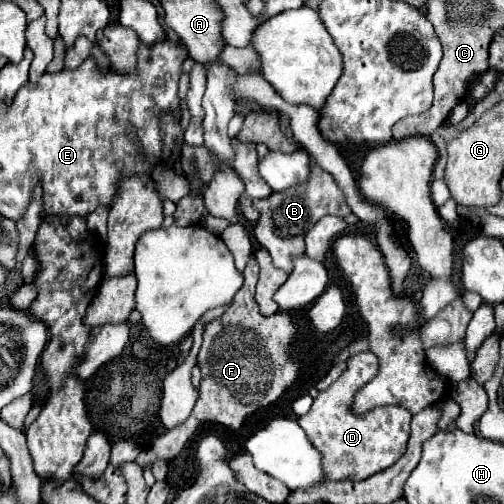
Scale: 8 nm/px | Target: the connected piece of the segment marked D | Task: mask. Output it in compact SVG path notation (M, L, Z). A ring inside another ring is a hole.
M358 352L358 354L350 356L346 360L346 364L348 364L348 368L344 370L344 374L336 382L332 382L328 386L328 390L318 394L318 398L314 400L310 412L300 416L298 424L306 432L308 440L312 442L312 446L322 454L324 480L356 480L358 482L358 480L370 478L372 474L376 474L380 470L390 468L406 452L406 442L408 442L408 434L410 434L412 414L408 410L388 410L388 406L378 406L378 408L372 408L372 410L368 410L364 414L354 414L352 412L354 386L364 386L368 380L373 379L378 372L379 361L372 352Z

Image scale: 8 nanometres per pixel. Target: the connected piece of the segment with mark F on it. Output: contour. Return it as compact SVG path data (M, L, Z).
M250 258L244 270L244 286L236 292L232 306L226 314L210 320L204 328L204 342L198 354L198 366L202 370L200 400L186 422L168 430L152 444L152 448L143 449L138 454L134 460L138 466L154 460L176 458L200 422L218 422L238 430L248 414L276 402L296 380L300 364L290 354L290 346L298 340L298 332L286 312L276 312L274 316L262 316L258 312L258 304L254 300L256 280L258 264Z

